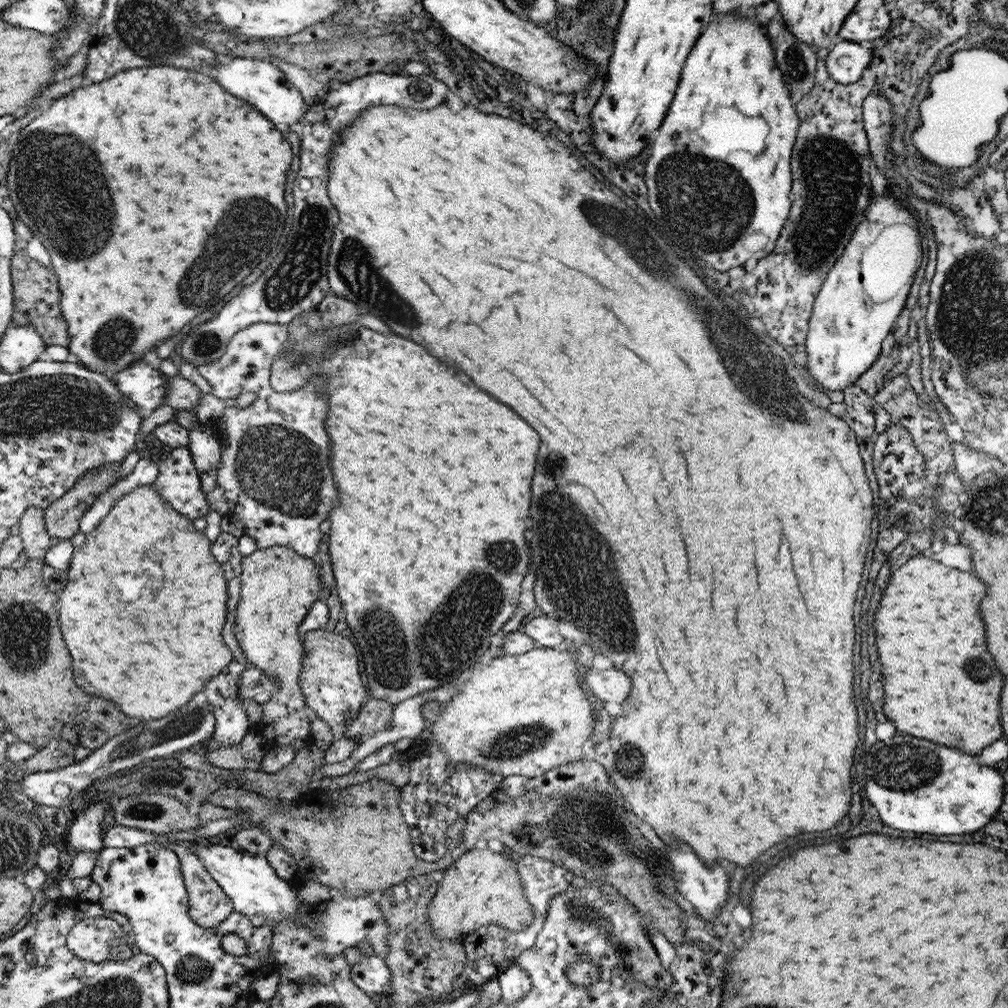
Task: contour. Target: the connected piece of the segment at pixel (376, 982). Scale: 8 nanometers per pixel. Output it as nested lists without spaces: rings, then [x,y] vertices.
[[[360,943],[356,946],[366,952],[367,957],[364,957],[360,963],[349,966],[353,982],[370,995],[387,993],[391,984],[391,970],[388,965],[380,957],[374,955],[368,943]]]

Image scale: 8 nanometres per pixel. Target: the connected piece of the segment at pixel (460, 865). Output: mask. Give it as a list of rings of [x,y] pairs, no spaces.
[[[474,848],[460,853],[443,873],[444,879],[437,884],[428,912],[428,924],[437,939],[460,940],[464,935],[490,924],[506,927],[510,932],[530,927],[533,910],[525,897],[515,860],[492,852],[490,848]]]

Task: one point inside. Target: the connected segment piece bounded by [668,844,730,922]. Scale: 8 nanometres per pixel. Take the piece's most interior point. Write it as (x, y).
(707, 888)

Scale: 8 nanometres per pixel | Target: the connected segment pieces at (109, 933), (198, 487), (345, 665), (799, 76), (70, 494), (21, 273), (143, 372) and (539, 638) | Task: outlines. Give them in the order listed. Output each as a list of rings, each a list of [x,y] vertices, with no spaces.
[[[91,917],[74,924],[67,936],[67,946],[74,954],[90,962],[126,960],[134,954],[134,947],[126,943],[111,946],[110,941],[124,938],[127,933],[128,930],[113,919]]]
[[[187,446],[174,448],[165,460],[157,462],[159,472],[152,484],[180,514],[188,518],[206,516],[208,503],[194,455]]]
[[[324,628],[302,636],[304,649],[303,668],[299,682],[311,713],[330,726],[334,738],[342,738],[345,728],[353,721],[366,700],[366,686],[358,674],[358,652],[344,636],[324,632]]]
[[[774,15],[766,26],[767,34],[775,52],[776,62],[783,72],[792,102],[814,86],[816,74],[816,51],[813,46],[802,42],[784,24],[783,16]]]
[[[121,463],[102,465],[86,473],[74,488],[67,490],[58,501],[45,509],[47,533],[68,543],[79,531],[80,519],[95,501],[119,480]]]
[[[19,249],[15,251],[11,260],[11,279],[14,286],[13,304],[15,305],[13,325],[32,325],[32,327],[36,327],[40,336],[43,336],[44,342],[49,345],[68,346],[70,342],[69,329],[60,313],[61,292],[54,271],[30,257],[26,249]]]
[[[142,359],[114,374],[112,380],[140,409],[156,410],[167,398],[168,377]]]
[[[534,614],[524,621],[520,630],[530,635],[536,647],[560,648],[564,645],[564,637],[558,631],[557,619],[544,614]]]

